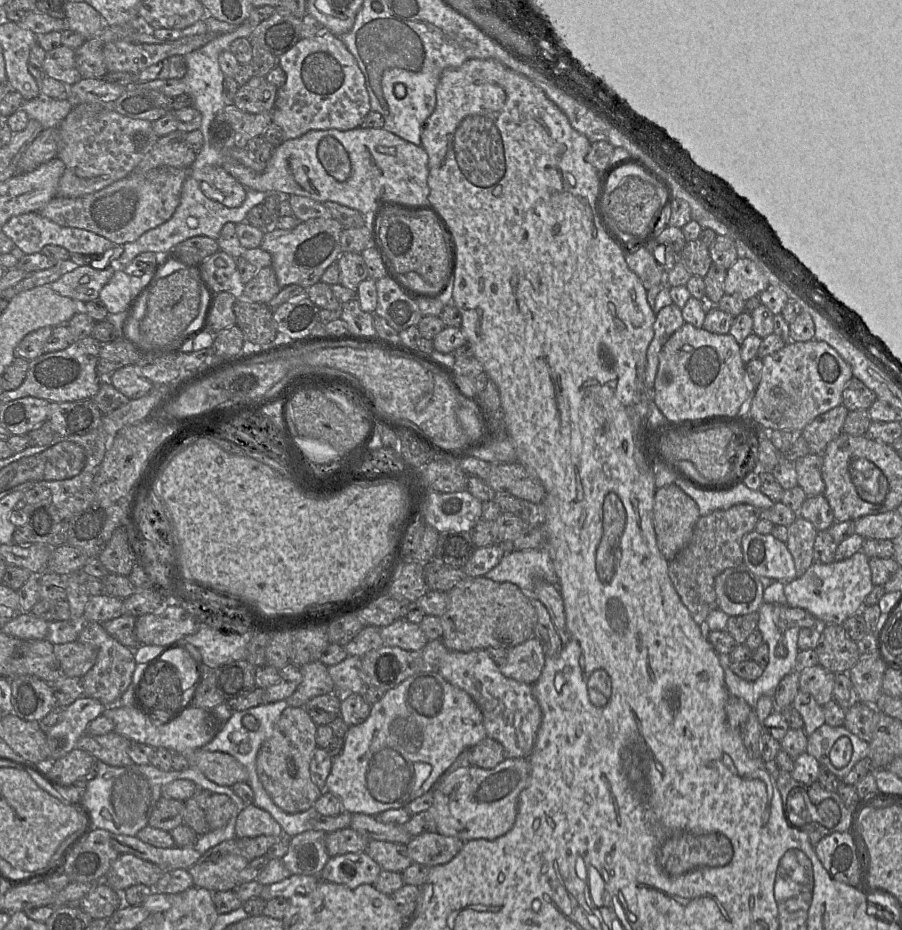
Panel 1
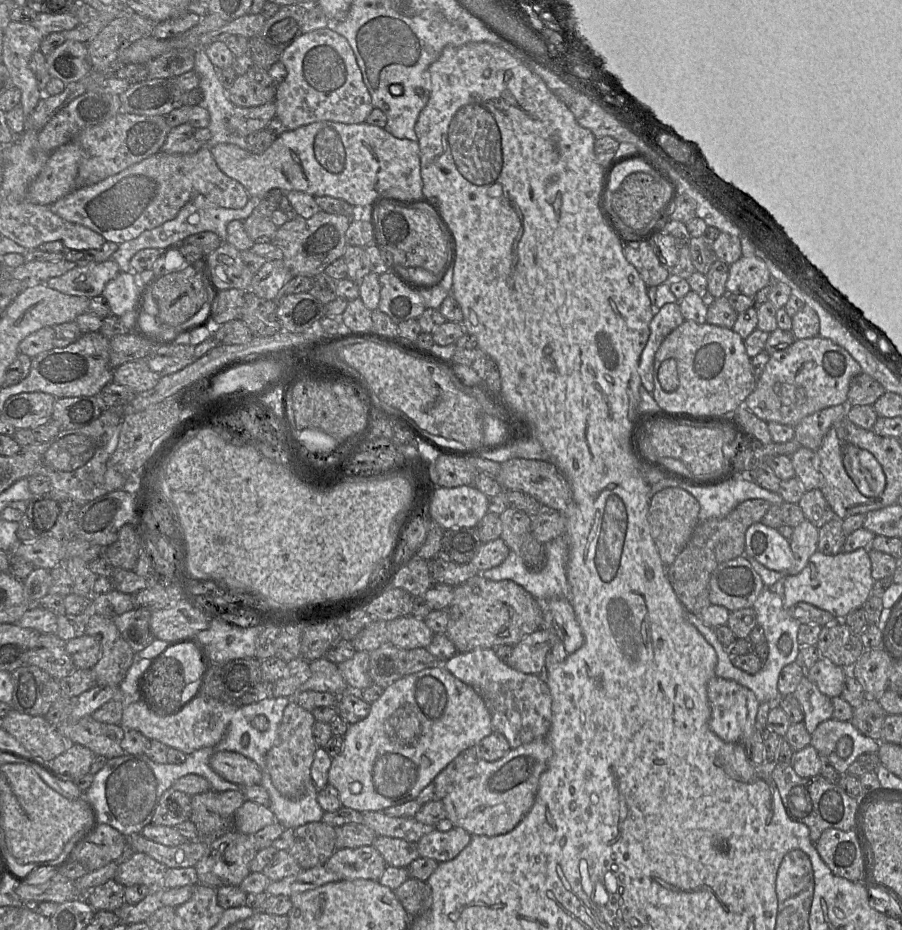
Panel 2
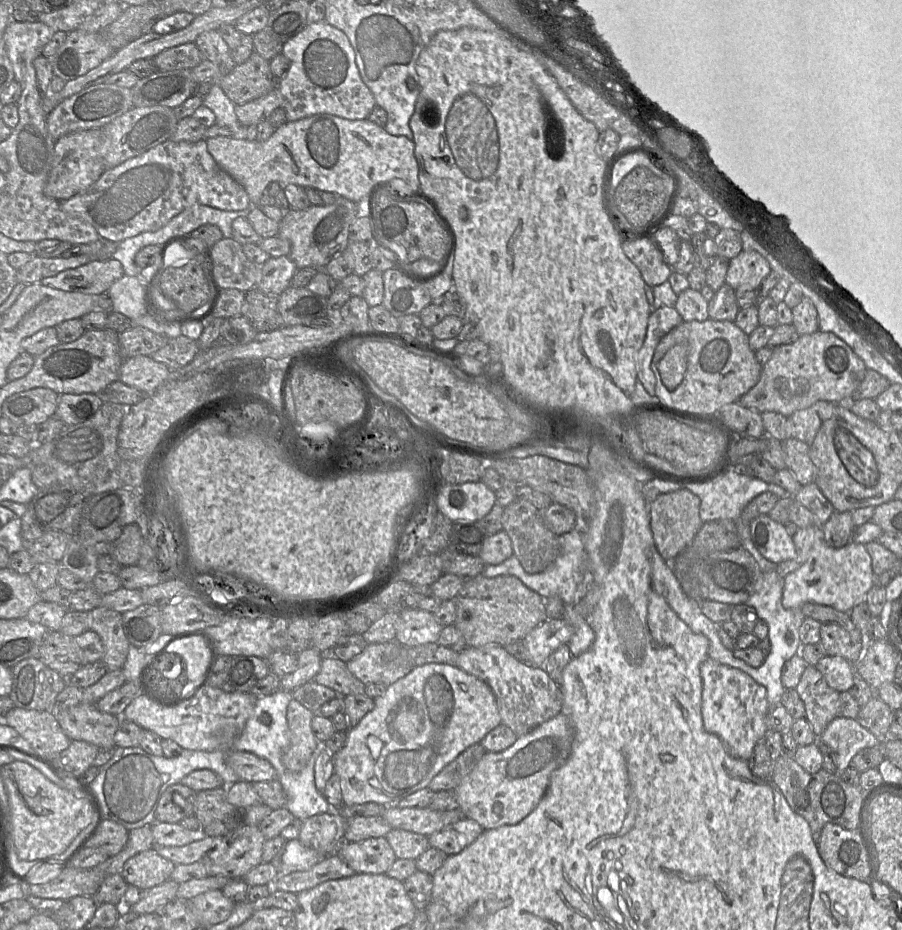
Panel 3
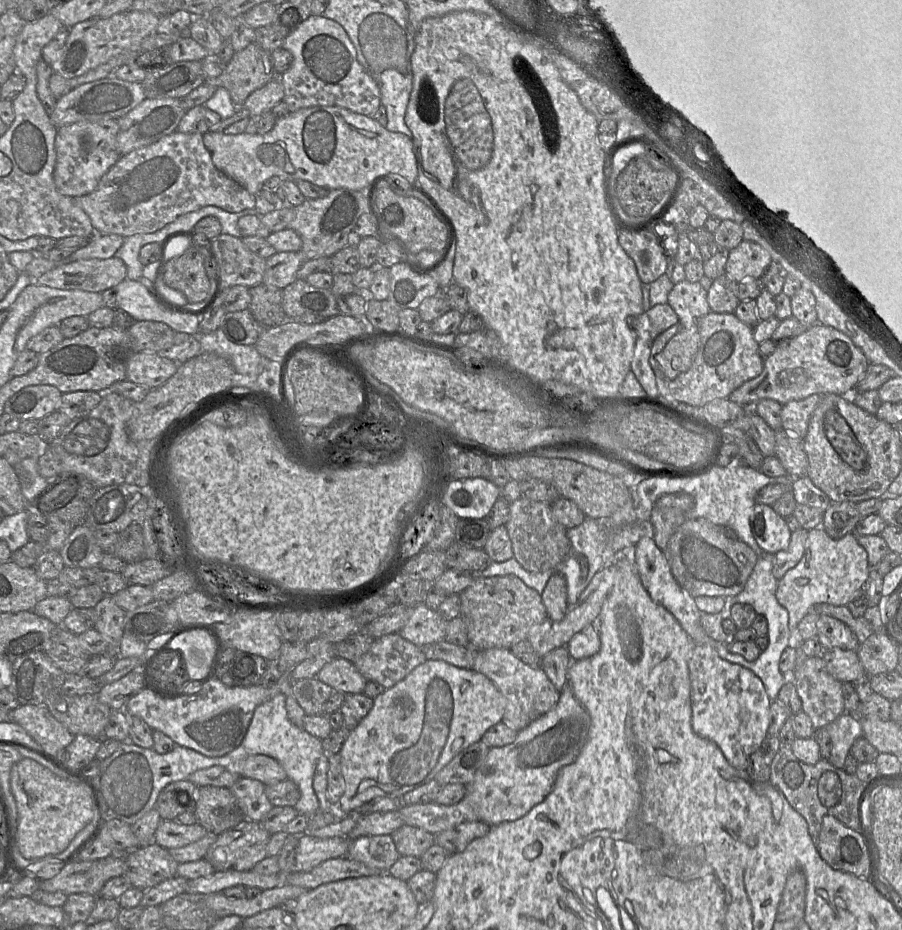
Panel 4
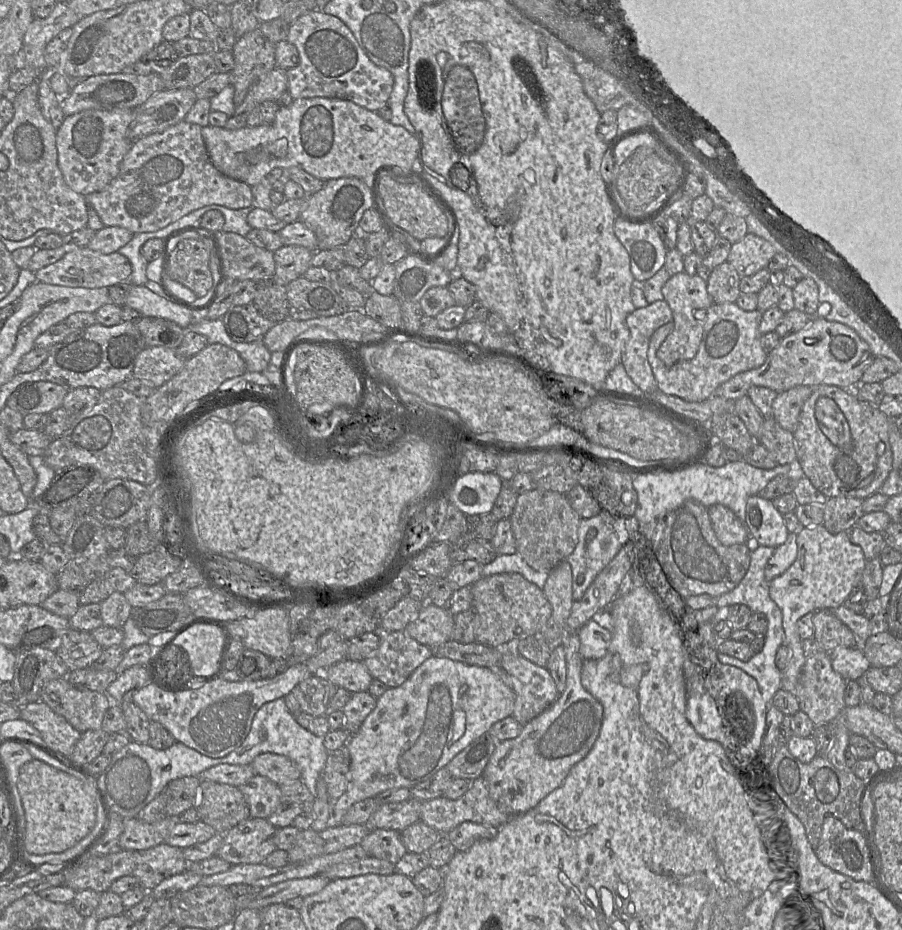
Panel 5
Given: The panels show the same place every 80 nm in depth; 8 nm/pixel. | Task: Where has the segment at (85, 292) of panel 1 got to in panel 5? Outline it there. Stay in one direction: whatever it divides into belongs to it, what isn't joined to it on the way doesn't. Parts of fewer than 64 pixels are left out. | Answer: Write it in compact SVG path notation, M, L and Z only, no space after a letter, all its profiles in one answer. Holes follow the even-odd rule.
M65 245L67 252L55 262L35 272L36 281L51 285L83 288L101 288L129 281L132 266L127 257L115 251L103 254L87 246Z

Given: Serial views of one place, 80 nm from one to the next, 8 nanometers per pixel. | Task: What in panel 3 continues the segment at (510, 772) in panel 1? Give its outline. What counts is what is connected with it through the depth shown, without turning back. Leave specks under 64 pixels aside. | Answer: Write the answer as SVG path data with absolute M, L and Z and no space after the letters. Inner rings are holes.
M560 712L518 737L507 749L485 752L454 790L458 809L464 818L476 821L484 830L517 824L539 804L552 773L568 760L572 743L572 726L567 716Z

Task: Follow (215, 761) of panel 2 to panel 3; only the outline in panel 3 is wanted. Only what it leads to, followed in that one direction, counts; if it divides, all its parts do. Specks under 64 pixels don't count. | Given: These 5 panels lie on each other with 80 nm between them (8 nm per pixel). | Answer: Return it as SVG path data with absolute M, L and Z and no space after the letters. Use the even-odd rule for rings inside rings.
M235 751L226 758L226 764L240 780L249 783L276 779L276 770L271 763L253 753Z

